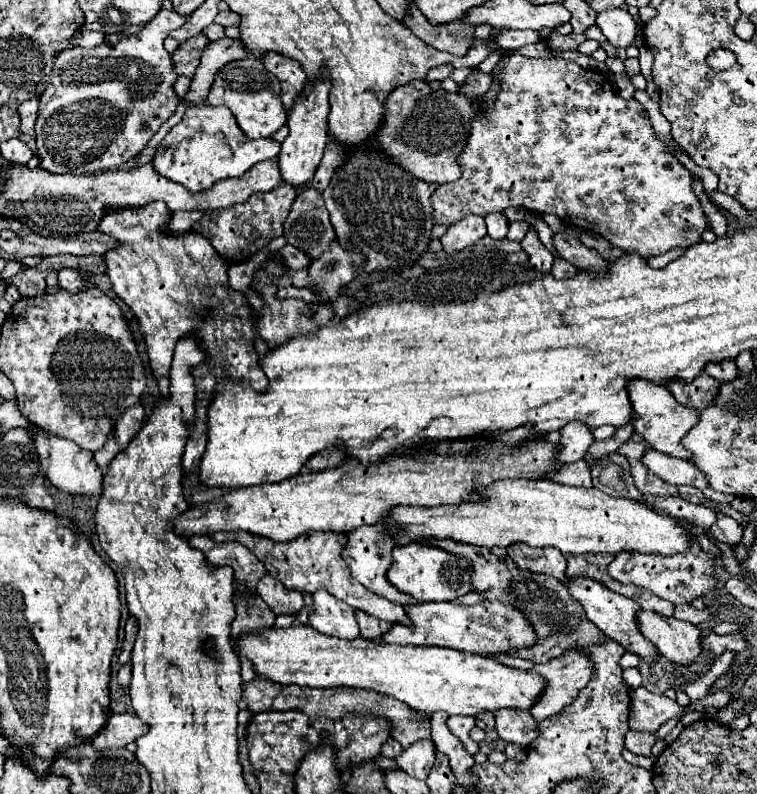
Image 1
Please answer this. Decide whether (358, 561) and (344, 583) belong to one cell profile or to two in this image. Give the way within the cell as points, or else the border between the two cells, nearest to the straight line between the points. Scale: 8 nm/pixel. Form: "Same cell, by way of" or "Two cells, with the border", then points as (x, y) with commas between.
Two cells, with the border (348, 535), (348, 543), (345, 543), (342, 555), (351, 570), (352, 576), (374, 594), (405, 607)

